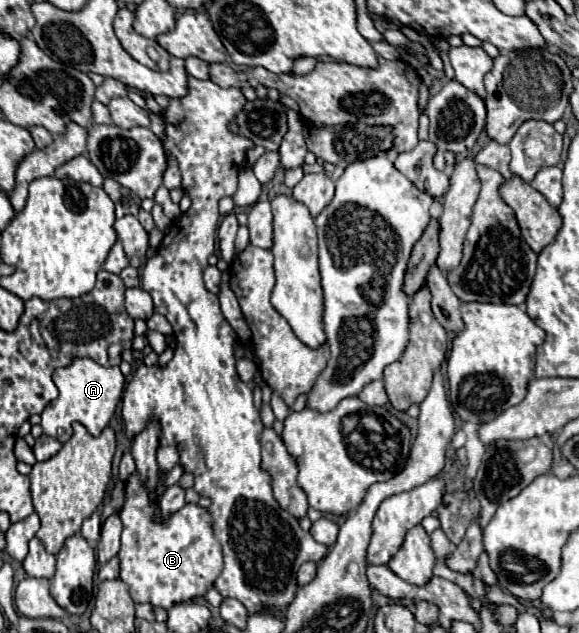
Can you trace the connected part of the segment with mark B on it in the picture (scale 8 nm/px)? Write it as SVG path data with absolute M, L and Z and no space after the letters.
M133 471L125 481L125 503L119 511L123 521L119 577L131 587L131 597L135 603L151 603L169 609L175 603L203 597L221 575L223 557L209 509L187 503L169 517L161 515L157 503L167 489L165 477L167 473L159 471L159 483L155 489L157 499L151 499L151 491L143 483L139 471Z

